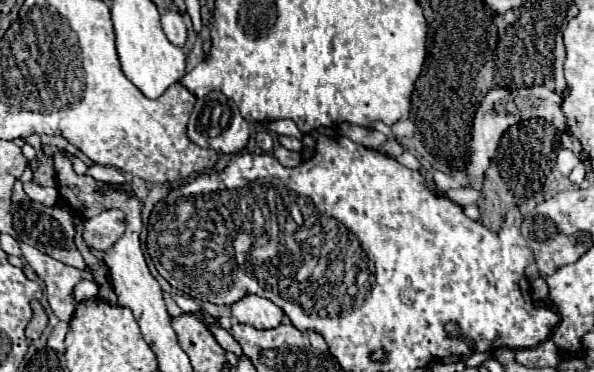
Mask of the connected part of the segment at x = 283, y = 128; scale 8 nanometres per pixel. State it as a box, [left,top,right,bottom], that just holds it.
[264,119,302,139]

